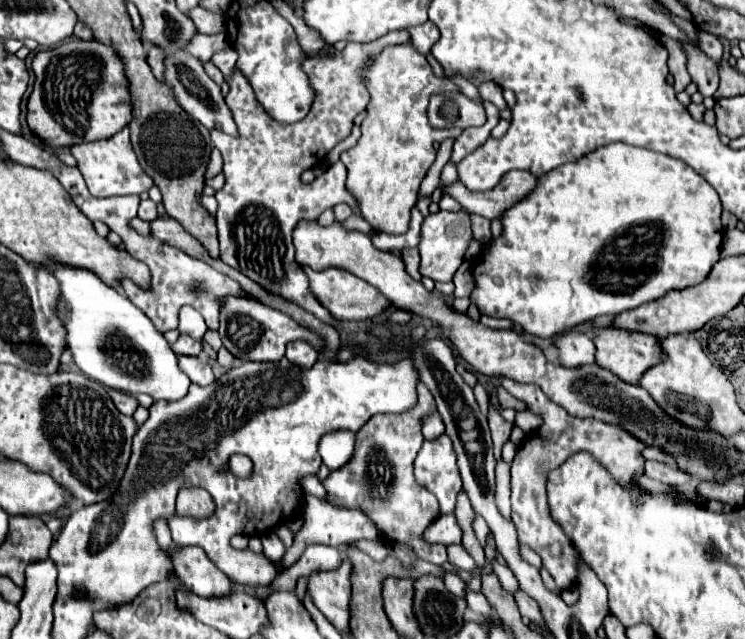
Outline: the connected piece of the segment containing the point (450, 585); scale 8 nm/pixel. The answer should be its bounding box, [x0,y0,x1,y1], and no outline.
[443,572,466,596]

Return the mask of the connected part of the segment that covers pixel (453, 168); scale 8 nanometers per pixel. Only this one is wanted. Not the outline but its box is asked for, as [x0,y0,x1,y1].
[440,162,458,185]

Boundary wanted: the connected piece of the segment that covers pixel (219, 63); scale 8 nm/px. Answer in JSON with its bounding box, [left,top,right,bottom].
[211,48,237,78]

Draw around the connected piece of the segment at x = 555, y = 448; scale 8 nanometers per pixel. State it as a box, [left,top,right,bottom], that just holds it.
[501,380,645,590]

